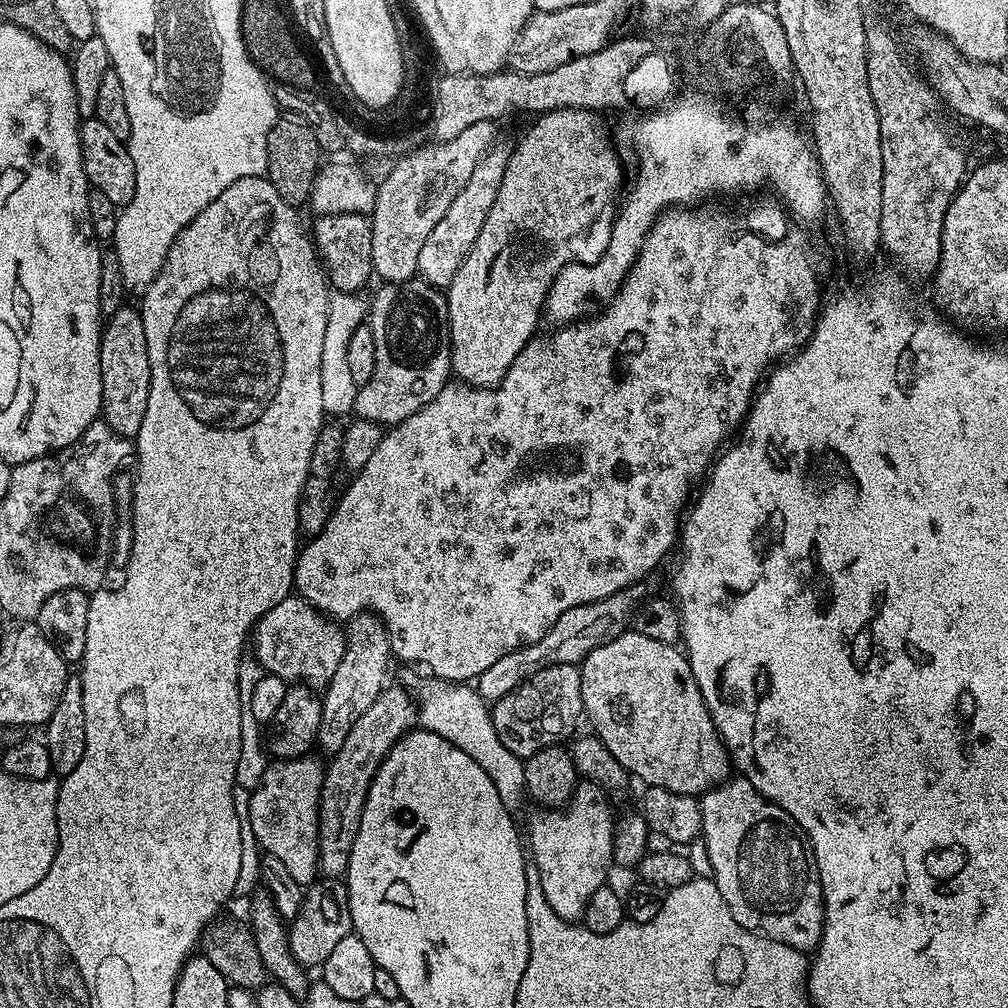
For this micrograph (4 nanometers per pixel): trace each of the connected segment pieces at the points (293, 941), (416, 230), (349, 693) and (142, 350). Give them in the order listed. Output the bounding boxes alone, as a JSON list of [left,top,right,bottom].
[[288,878,353,970],[370,121,497,284],[316,614,392,754],[99,306,150,439]]

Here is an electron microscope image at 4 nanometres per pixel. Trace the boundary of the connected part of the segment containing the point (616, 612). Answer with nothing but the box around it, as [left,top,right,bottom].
[474,583,646,702]

